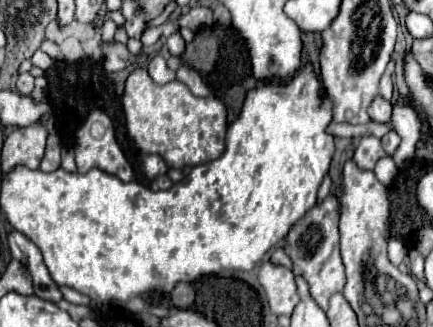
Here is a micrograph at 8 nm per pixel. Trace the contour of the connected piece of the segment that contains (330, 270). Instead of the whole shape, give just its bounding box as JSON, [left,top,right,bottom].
[284,195,344,311]

